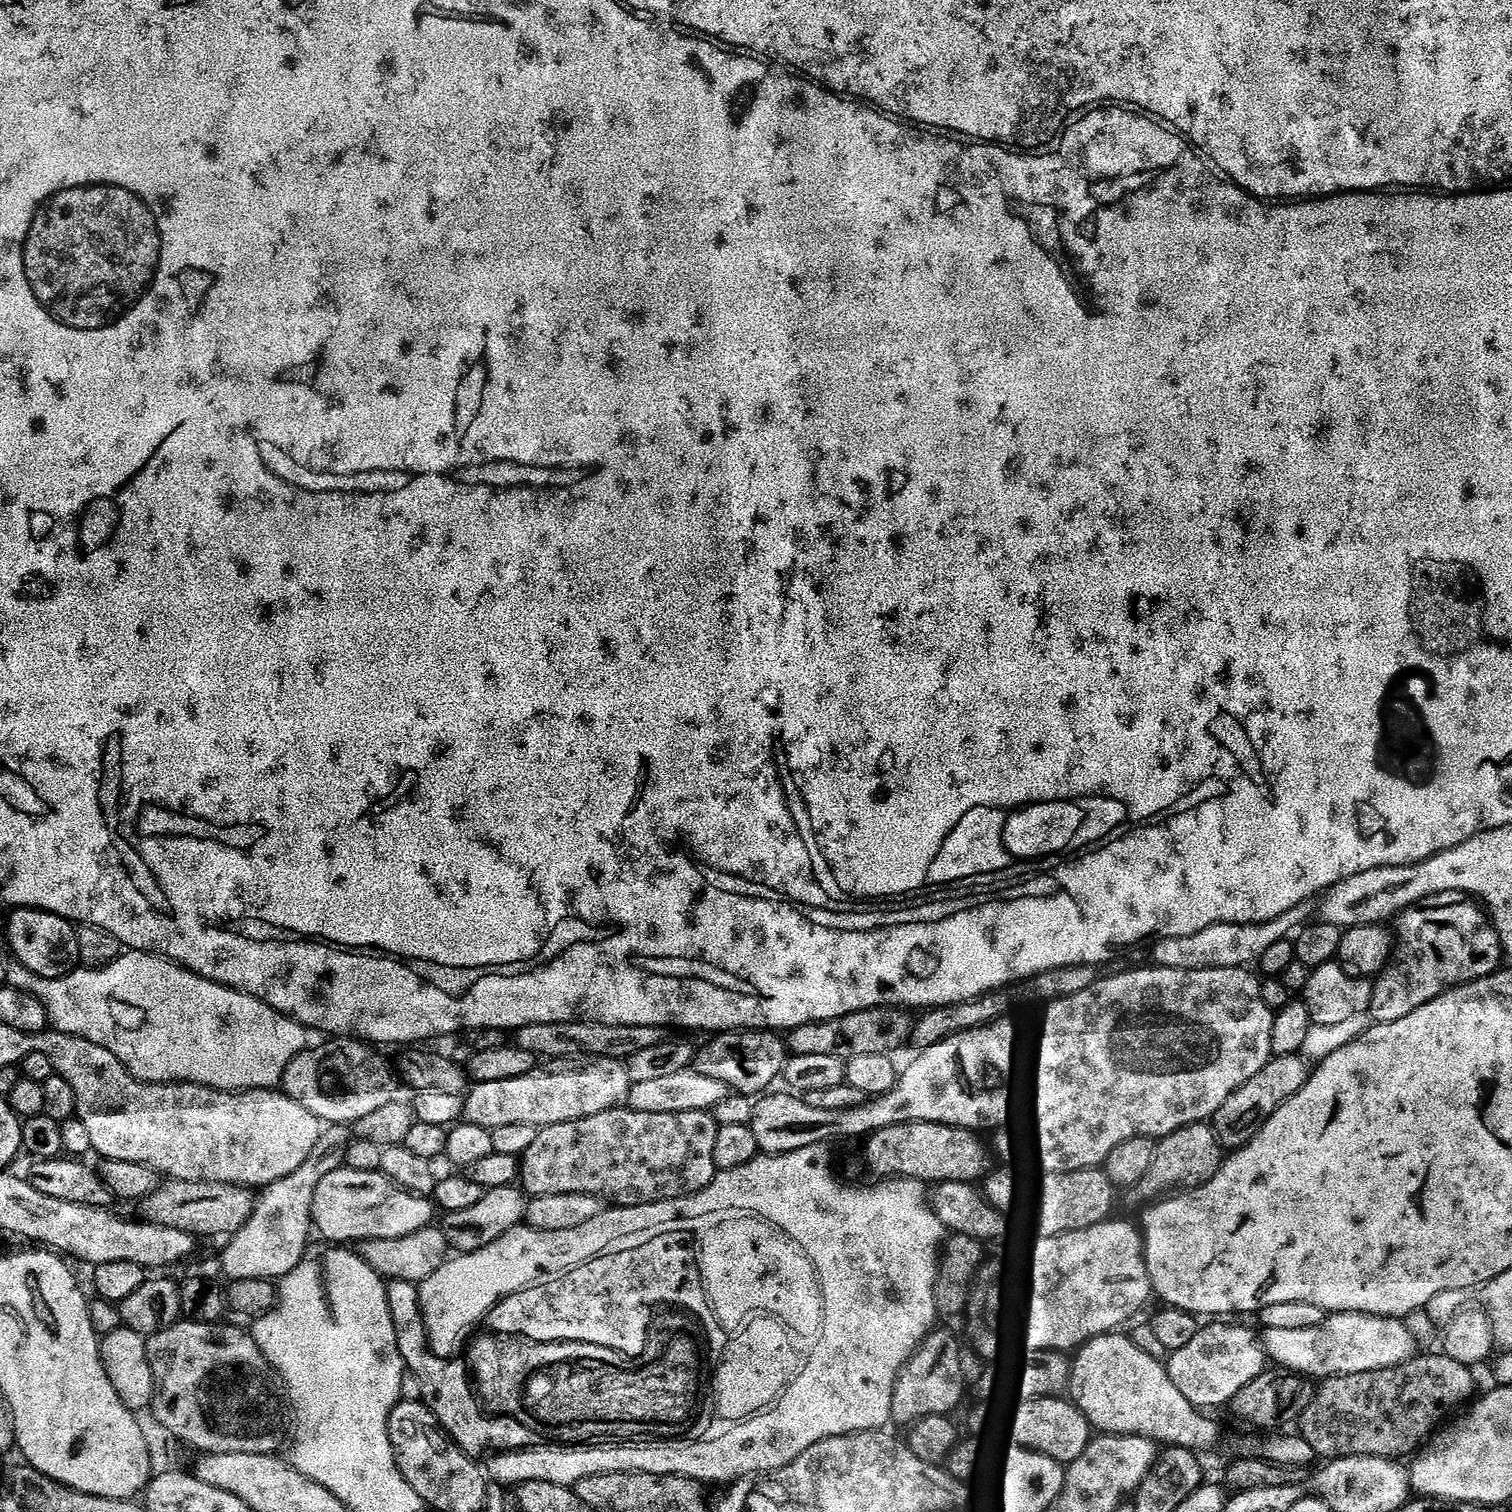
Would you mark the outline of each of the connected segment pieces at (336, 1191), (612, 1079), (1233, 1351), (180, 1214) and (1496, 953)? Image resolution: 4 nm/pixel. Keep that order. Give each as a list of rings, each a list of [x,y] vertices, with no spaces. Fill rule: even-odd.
[[[341,1166],[322,1178],[317,1189],[314,1190],[311,1223],[317,1233],[320,1231],[328,1239],[325,1241],[336,1246],[352,1246],[362,1240],[402,1238],[406,1234],[414,1234],[433,1223],[432,1212],[434,1213],[434,1205],[429,1197],[417,1196],[414,1192],[399,1188],[383,1172],[379,1170],[367,1172]]]
[[[570,1056],[567,1060],[548,1060],[537,1063],[530,1074],[522,1074],[520,1078],[473,1083],[464,1096],[463,1119],[489,1130],[509,1125],[541,1129],[621,1107],[627,1101],[631,1085],[628,1072],[616,1058]]]
[[[1236,1322],[1205,1323],[1182,1350],[1167,1357],[1170,1382],[1178,1386],[1182,1398],[1189,1400],[1195,1408],[1209,1410],[1220,1408],[1223,1404],[1231,1405],[1240,1390],[1266,1371],[1270,1359],[1264,1349],[1263,1339],[1254,1329],[1232,1323]]]
[[[165,1179],[154,1194],[142,1201],[145,1221],[170,1226],[193,1235],[223,1236],[236,1233],[247,1221],[253,1207],[254,1196],[247,1188],[206,1182],[182,1182]]]
[[[1441,892],[1419,900],[1395,917],[1395,924],[1391,960],[1372,986],[1370,1015],[1375,1023],[1396,1022],[1442,993],[1486,978],[1501,967],[1502,949],[1495,929],[1462,892]]]

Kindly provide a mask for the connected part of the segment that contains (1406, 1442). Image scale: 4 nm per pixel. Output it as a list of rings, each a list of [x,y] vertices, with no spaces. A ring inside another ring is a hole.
[[[1417,1354],[1398,1366],[1366,1370],[1362,1374],[1327,1377],[1315,1389],[1313,1400],[1299,1418],[1299,1435],[1310,1442],[1317,1457],[1325,1456],[1324,1460],[1328,1462],[1352,1455],[1370,1455],[1390,1461],[1402,1456],[1411,1457],[1449,1419],[1448,1412],[1454,1411],[1459,1404],[1467,1405],[1473,1399],[1476,1380],[1472,1374],[1471,1367],[1443,1354]]]

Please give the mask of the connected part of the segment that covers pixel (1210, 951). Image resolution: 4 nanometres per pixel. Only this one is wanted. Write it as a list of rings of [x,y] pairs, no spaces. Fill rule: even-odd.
[[[1303,902],[1296,908],[1291,908],[1286,912],[1268,922],[1261,924],[1214,924],[1206,926],[1205,929],[1198,930],[1197,933],[1186,934],[1182,938],[1160,938],[1151,945],[1151,963],[1158,968],[1169,968],[1170,970],[1206,970],[1207,968],[1242,968],[1252,966],[1255,960],[1260,960],[1283,936],[1291,937],[1309,919],[1308,915],[1313,915],[1314,908]]]

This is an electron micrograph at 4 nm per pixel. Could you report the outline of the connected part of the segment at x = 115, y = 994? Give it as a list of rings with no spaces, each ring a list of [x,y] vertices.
[[[125,951],[117,960],[111,960],[106,965],[99,968],[81,967],[79,970],[71,972],[68,976],[63,976],[57,980],[43,980],[40,976],[35,976],[32,972],[27,972],[20,964],[12,962],[8,965],[7,987],[26,990],[41,1000],[48,1007],[48,1019],[51,1027],[62,1034],[70,1034],[78,1038],[86,1038],[86,1042],[94,1042],[94,1046],[102,1046],[102,1050],[110,1050],[118,1062],[124,1064],[125,1070],[139,1080],[145,1080],[148,1084],[201,1084],[207,1088],[216,1088],[219,1092],[250,1092],[253,1090],[272,1090],[284,1079],[284,1072],[290,1066],[290,1062],[300,1052],[309,1047],[309,1033],[300,1025],[297,1020],[291,1020],[289,1016],[284,1016],[280,1012],[275,1012],[270,1006],[263,1004],[258,998],[248,996],[245,992],[235,992],[232,988],[227,988],[221,984],[210,982],[198,974],[189,972],[186,968],[172,963],[171,960],[164,959],[159,954],[151,952]]]

